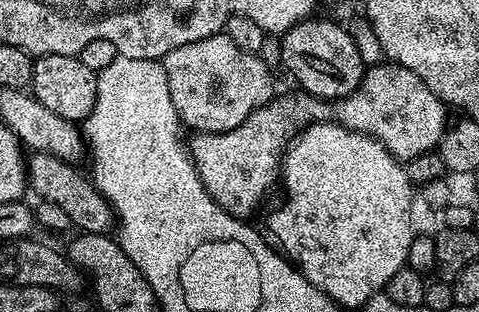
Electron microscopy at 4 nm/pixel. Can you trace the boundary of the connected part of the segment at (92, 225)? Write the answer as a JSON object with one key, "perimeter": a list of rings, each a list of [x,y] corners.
{"perimeter":[[[32,152],[26,160],[26,184],[29,189],[37,192],[37,197],[46,202],[55,202],[64,213],[66,218],[70,218],[72,228],[80,232],[102,232],[107,233],[108,227],[113,227],[114,213],[108,207],[108,201],[92,185],[91,179],[80,172],[76,172],[77,165],[67,160],[59,160],[57,156],[51,156],[49,152]]]}

